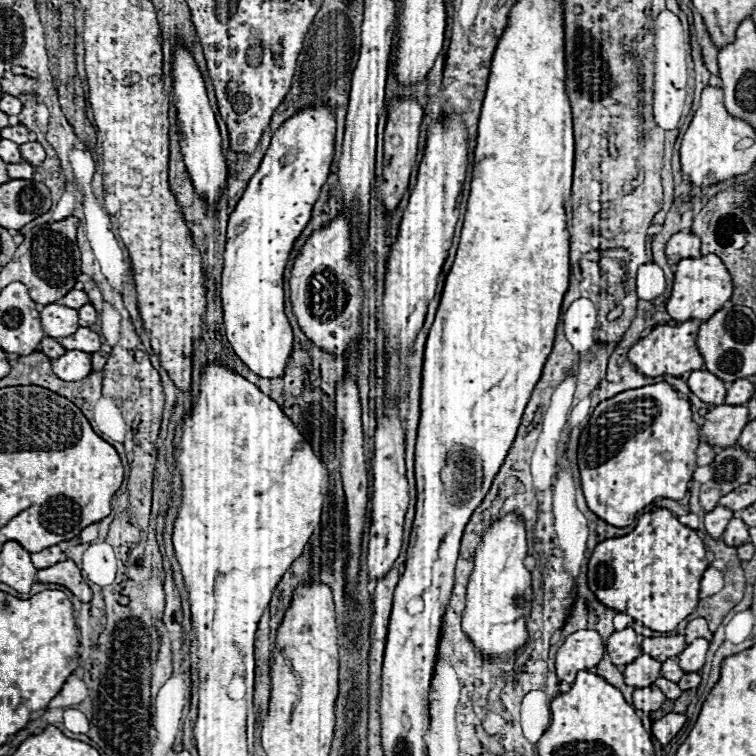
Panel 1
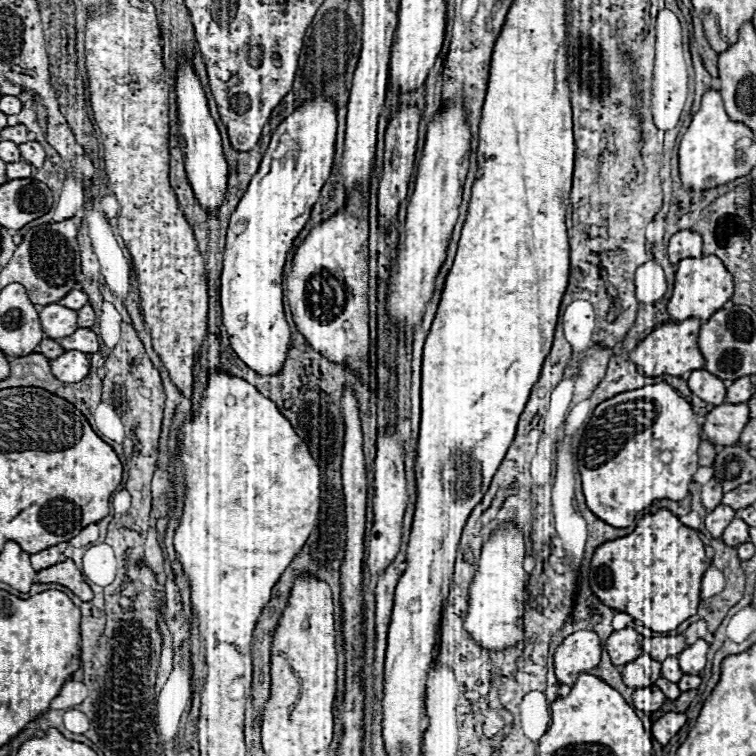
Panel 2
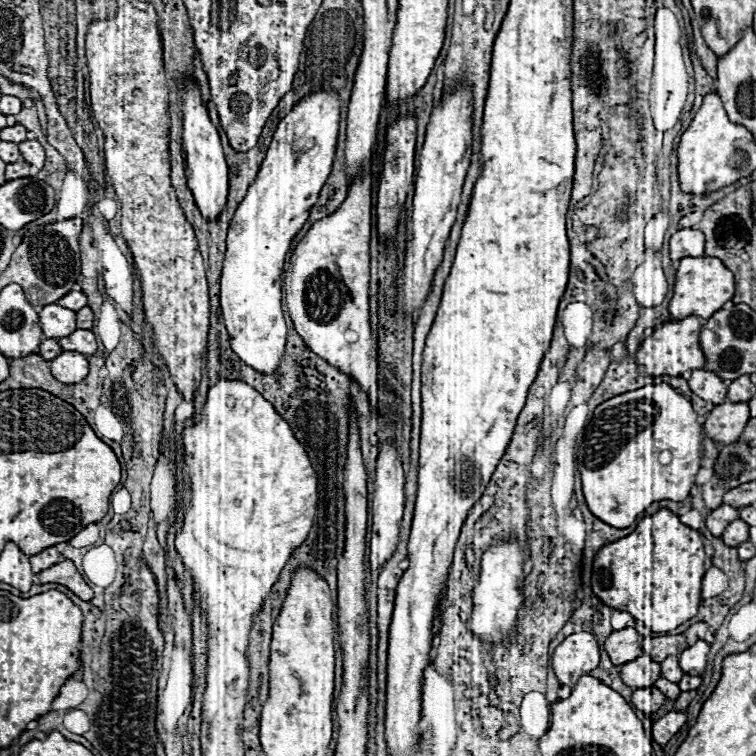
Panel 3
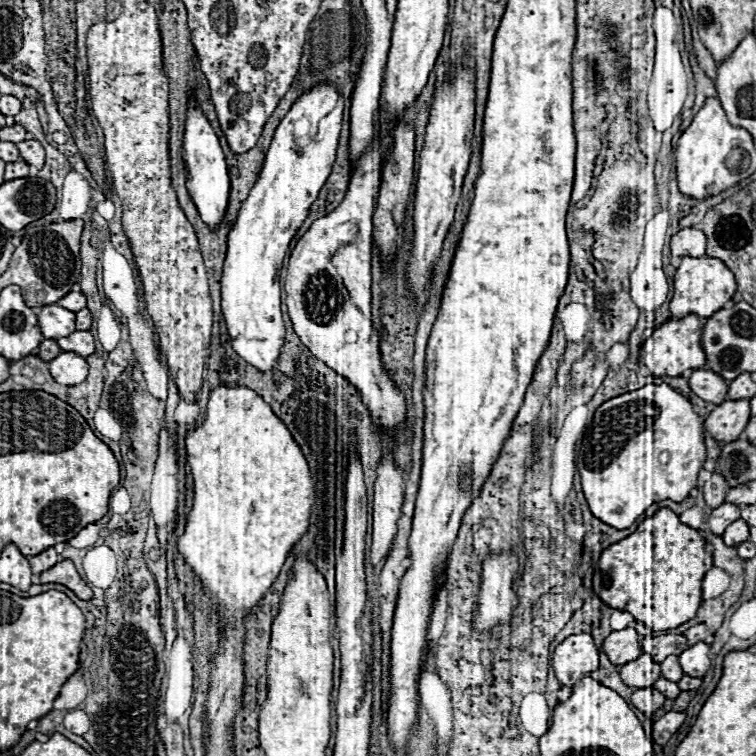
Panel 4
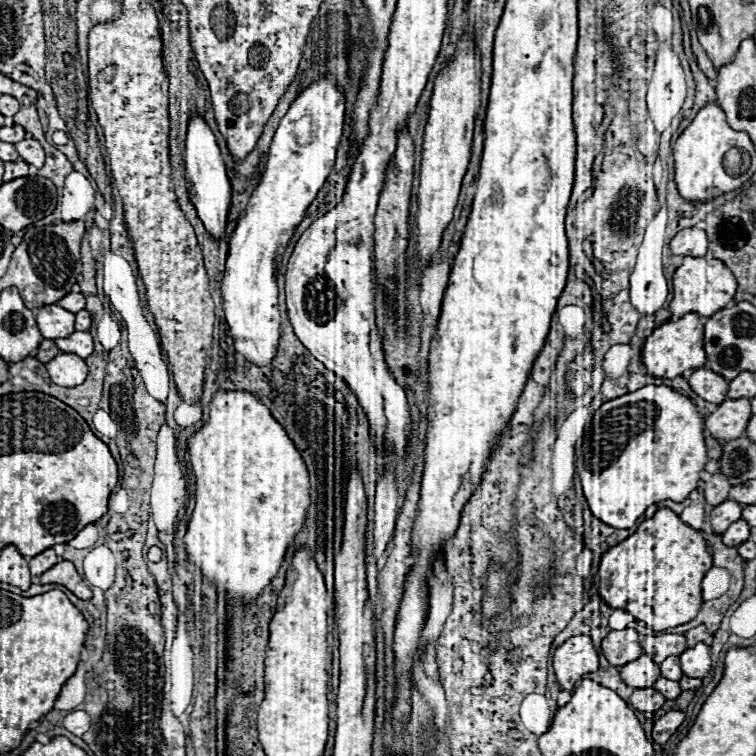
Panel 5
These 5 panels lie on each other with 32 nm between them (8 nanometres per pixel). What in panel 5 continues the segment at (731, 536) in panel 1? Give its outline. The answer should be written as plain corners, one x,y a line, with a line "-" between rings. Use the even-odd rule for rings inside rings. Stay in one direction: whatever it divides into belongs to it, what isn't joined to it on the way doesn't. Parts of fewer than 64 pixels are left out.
736,520
734,524
728,526
728,530
722,534
722,540
724,544
728,546
736,546
736,544
742,544
744,540
750,538
750,526
744,522
744,520

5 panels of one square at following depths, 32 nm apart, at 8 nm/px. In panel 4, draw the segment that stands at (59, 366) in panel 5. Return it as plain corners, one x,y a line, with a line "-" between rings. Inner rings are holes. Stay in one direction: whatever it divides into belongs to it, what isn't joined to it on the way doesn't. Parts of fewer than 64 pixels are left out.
62,352
54,360
50,360
50,374
60,384
82,384
88,376
88,364
86,358
74,354
74,352

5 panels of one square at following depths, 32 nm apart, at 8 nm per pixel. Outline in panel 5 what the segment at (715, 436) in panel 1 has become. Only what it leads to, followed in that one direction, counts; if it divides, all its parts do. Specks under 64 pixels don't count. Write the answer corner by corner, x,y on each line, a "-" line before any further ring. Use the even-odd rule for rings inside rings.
724,400
708,418
706,418
706,430
722,442
736,440
746,430
746,424
752,416
750,400

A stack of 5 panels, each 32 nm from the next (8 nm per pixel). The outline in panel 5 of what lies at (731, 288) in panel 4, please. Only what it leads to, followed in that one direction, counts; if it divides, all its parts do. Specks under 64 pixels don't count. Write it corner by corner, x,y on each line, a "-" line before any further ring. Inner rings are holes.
686,256
682,266
676,270
672,284
674,284
674,298
670,302
672,318
682,318
690,312
704,316
704,318
710,318
720,308
724,308
734,298
734,292
736,292
734,274
724,266
722,260
716,260
716,258
706,260
706,258

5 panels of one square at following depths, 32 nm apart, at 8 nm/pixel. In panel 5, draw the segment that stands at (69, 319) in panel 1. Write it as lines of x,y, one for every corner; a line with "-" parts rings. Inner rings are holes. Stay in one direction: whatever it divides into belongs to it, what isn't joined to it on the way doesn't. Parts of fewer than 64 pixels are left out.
56,304
42,306
36,314
36,320
38,320
38,328
46,340
64,338
74,332
74,314

